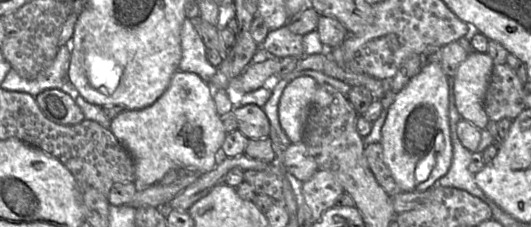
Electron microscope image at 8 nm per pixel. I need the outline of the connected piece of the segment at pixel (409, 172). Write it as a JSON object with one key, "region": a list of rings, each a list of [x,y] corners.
{"region":[[[441,63],[424,64],[420,72],[410,78],[406,86],[395,95],[382,126],[384,162],[402,192],[425,191],[435,185],[449,170],[453,147],[449,124],[449,77]]]}

